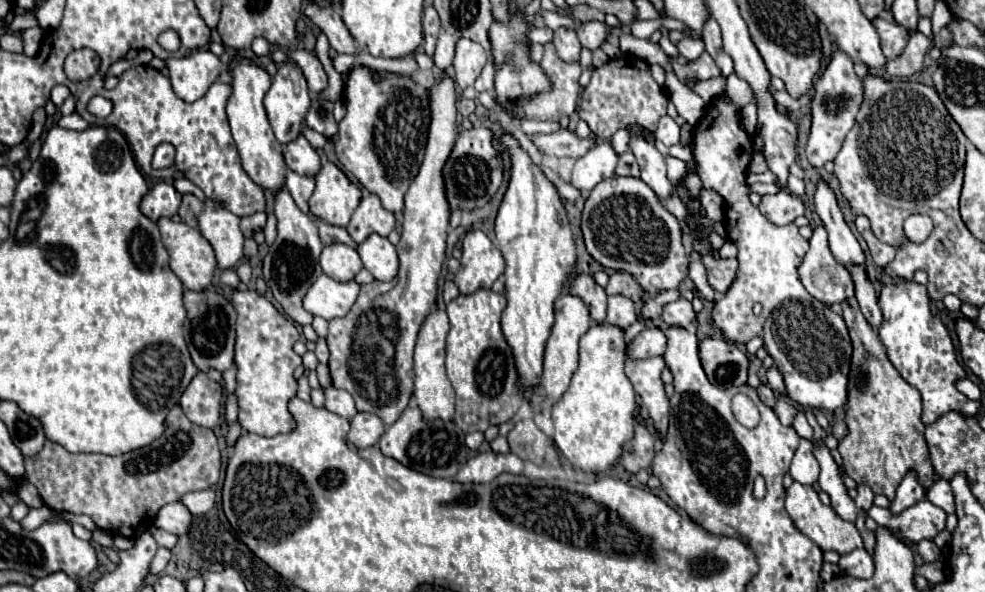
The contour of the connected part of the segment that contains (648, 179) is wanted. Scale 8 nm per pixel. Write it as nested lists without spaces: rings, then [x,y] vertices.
[[[633,137],[629,147],[641,167],[641,179],[657,193],[659,199],[669,199],[673,195],[673,185],[667,179],[665,157],[655,149],[653,143],[639,137]]]

